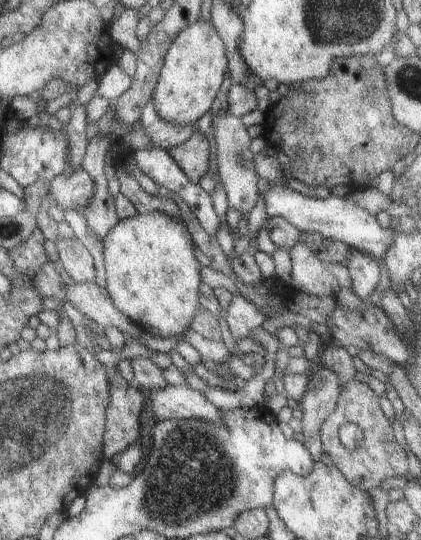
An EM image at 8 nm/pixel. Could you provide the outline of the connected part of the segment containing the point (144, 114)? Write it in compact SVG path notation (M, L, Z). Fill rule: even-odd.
M151 101L147 102L140 113L140 127L143 128L151 146L168 150L171 146L176 146L186 137L189 137L196 129L196 125L185 124L177 126L171 122L162 120L154 111Z

